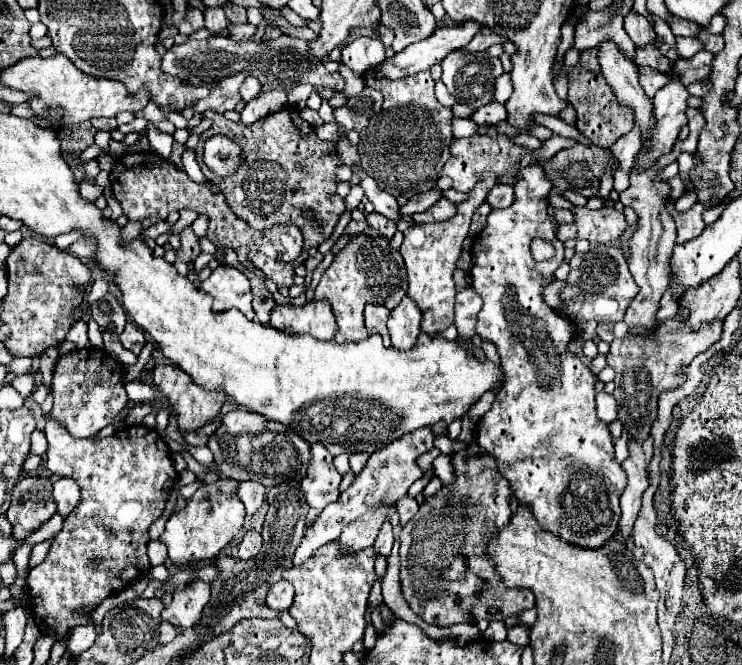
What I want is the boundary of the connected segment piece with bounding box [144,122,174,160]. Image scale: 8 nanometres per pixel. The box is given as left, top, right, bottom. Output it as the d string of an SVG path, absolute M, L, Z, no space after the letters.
M148 122L144 134L146 134L150 146L154 148L154 154L158 154L158 156L162 156L164 160L168 160L170 150L172 150L172 142L174 142L172 136L166 134L166 132L160 132L152 122Z

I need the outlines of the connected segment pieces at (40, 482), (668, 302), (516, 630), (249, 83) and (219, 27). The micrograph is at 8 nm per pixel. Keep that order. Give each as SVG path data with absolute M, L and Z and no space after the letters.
M24 476L12 490L12 504L6 512L14 526L12 536L24 540L56 514L52 498L52 482L42 476Z
M666 292L666 294L662 296L662 300L660 300L660 308L658 308L658 312L656 312L655 324L657 325L658 322L662 322L662 320L668 320L668 318L674 320L674 314L676 314L676 300L672 298L670 292Z
M514 626L508 630L508 642L518 644L518 646L528 646L530 644L530 626Z
M248 76L244 82L242 82L242 86L240 86L240 96L242 96L242 100L246 100L246 102L250 102L252 98L256 98L258 96L258 92L260 92L260 82L254 78L254 76Z
M206 8L204 20L206 20L206 28L212 32L222 32L228 26L228 20L222 8Z

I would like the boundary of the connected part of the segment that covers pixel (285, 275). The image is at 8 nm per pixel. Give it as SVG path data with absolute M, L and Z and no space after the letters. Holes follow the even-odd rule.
M284 108L280 112L274 112L262 120L258 120L258 134L254 130L244 130L238 122L230 122L222 115L212 111L204 112L202 119L214 120L214 130L234 142L242 148L240 165L232 178L218 178L214 172L206 168L202 162L204 142L212 136L212 127L202 133L198 145L194 149L197 162L200 165L208 182L222 188L222 194L226 196L226 202L234 214L238 214L244 222L250 222L252 228L270 228L274 224L292 222L298 224L304 234L302 253L293 264L282 264L276 260L268 260L266 256L250 256L252 262L276 284L292 284L294 278L294 266L303 265L308 258L308 250L318 246L326 238L332 236L334 226L340 218L340 214L346 210L344 200L336 194L336 168L342 164L334 144L324 142L316 136L314 128L304 122L294 108ZM258 148L258 150L254 150ZM308 164L310 174L302 174L300 166ZM308 208L308 210L306 210ZM306 212L306 222L304 222Z

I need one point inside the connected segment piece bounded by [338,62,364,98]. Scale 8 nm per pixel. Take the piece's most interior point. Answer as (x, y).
(354, 83)

